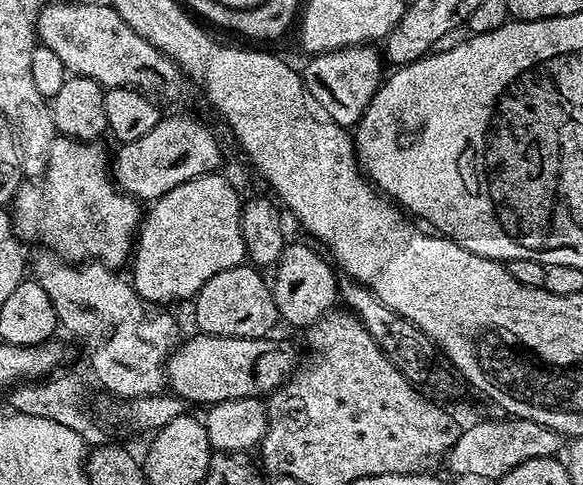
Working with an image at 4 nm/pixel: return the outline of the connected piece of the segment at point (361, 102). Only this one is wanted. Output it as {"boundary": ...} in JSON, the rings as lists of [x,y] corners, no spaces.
{"boundary":[[[364,44],[316,54],[310,61],[307,70],[302,71],[302,76],[304,87],[313,99],[314,105],[316,107],[319,105],[318,109],[338,126],[344,128],[358,126],[365,108],[369,108],[373,96],[383,84],[384,55],[374,45]]]}

